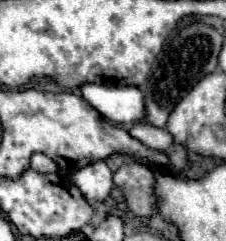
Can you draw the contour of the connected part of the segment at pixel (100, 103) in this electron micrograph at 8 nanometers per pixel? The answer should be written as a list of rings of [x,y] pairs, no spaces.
[[[83,84],[81,94],[95,110],[99,110],[107,120],[115,124],[133,124],[141,120],[145,114],[145,96],[137,86],[117,88],[117,86],[101,86],[101,84]]]

